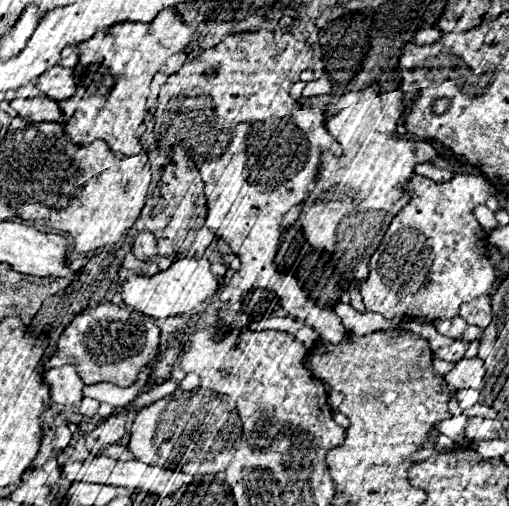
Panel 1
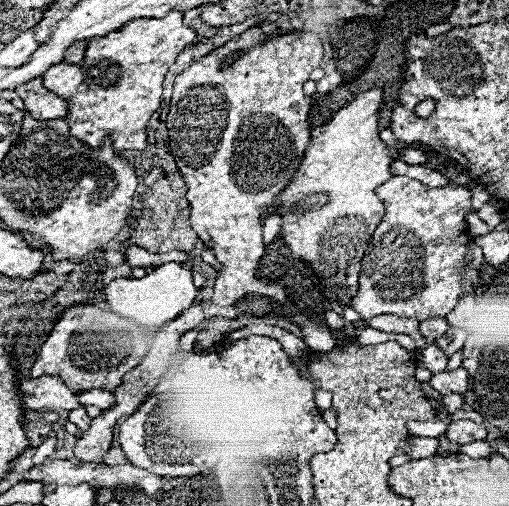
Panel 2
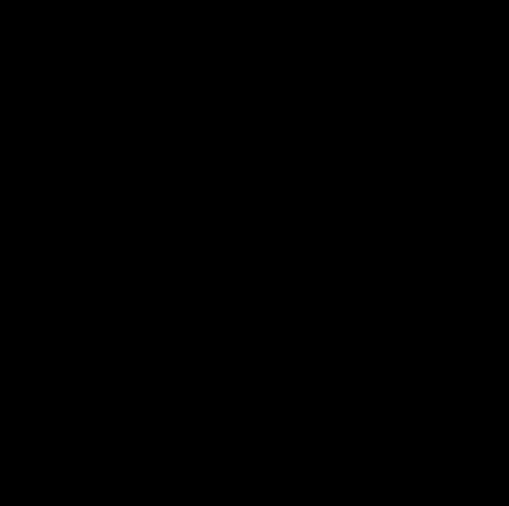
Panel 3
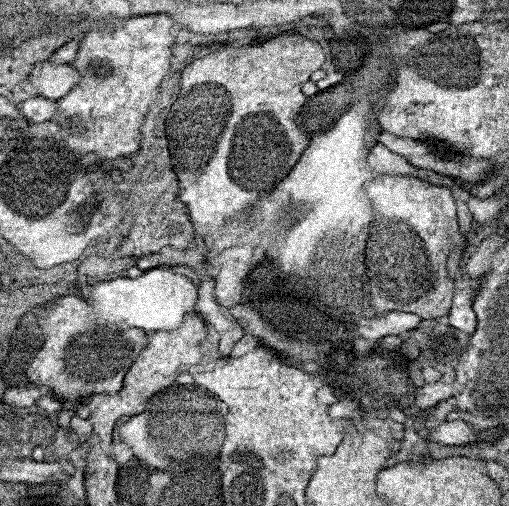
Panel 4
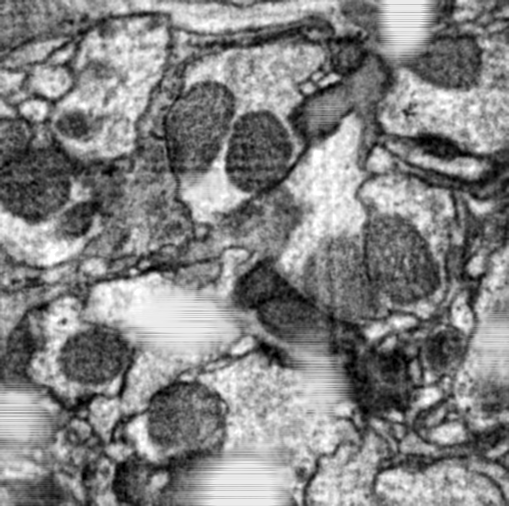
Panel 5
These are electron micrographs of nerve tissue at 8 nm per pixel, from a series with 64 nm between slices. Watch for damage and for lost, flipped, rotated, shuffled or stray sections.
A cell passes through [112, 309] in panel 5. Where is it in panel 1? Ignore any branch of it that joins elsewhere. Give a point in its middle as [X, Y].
[190, 283]

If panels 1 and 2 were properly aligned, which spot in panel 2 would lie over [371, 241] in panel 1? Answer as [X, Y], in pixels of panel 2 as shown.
[359, 245]

